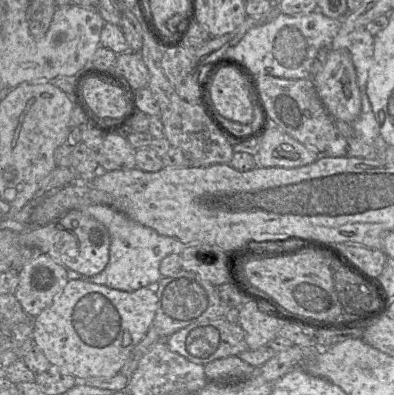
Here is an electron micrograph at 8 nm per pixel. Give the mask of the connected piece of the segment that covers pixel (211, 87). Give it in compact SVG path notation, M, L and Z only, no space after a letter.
M221 68L212 81L205 85L205 96L219 115L229 121L256 127L262 122L263 111L251 81L233 68Z

